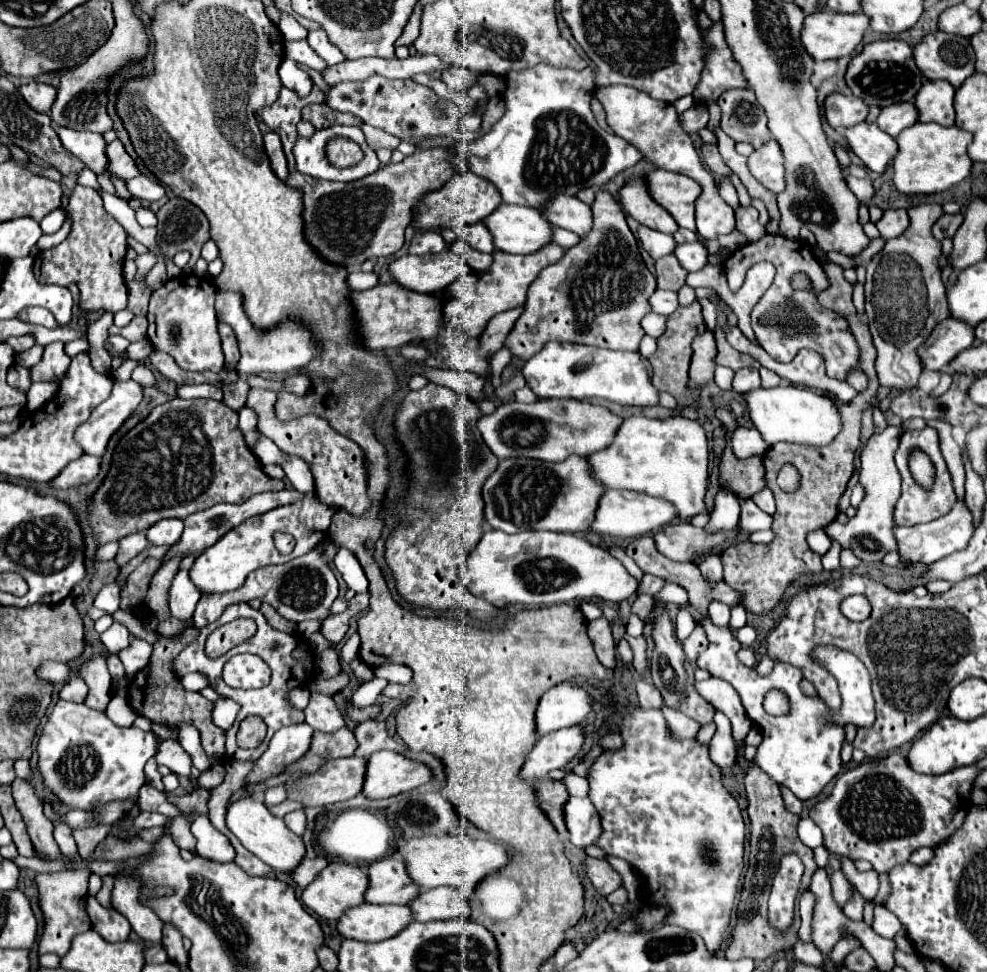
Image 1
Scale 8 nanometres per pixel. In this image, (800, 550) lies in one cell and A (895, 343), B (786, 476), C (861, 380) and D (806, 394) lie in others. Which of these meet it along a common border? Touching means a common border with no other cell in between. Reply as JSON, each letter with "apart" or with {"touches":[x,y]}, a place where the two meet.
{"A":{"touches":[874,349]},"B":{"touches":[798,480]},"C":{"touches":[867,380]},"D":{"touches":[811,445]}}

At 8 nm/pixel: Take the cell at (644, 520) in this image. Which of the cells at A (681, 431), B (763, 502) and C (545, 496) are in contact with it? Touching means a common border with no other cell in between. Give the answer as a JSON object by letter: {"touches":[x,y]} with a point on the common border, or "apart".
{"A":{"touches":[650,495]},"B":"apart","C":{"touches":[596,509]}}

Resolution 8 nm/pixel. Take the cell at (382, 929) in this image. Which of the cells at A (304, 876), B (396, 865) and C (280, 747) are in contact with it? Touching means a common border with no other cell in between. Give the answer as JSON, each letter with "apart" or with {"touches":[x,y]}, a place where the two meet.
{"A":"apart","B":{"touches":[386,903]},"C":"apart"}

